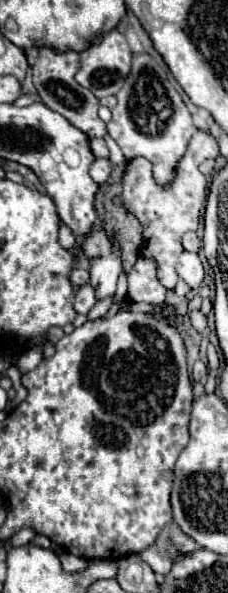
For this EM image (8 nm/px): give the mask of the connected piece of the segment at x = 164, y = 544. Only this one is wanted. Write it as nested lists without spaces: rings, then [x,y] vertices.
[[[169,524],[169,526],[165,526],[165,530],[157,538],[157,542],[153,546],[149,546],[145,552],[141,552],[139,556],[153,568],[155,574],[165,576],[165,572],[169,572],[177,552],[193,552],[197,548],[199,546],[193,540],[189,540],[175,524]]]

